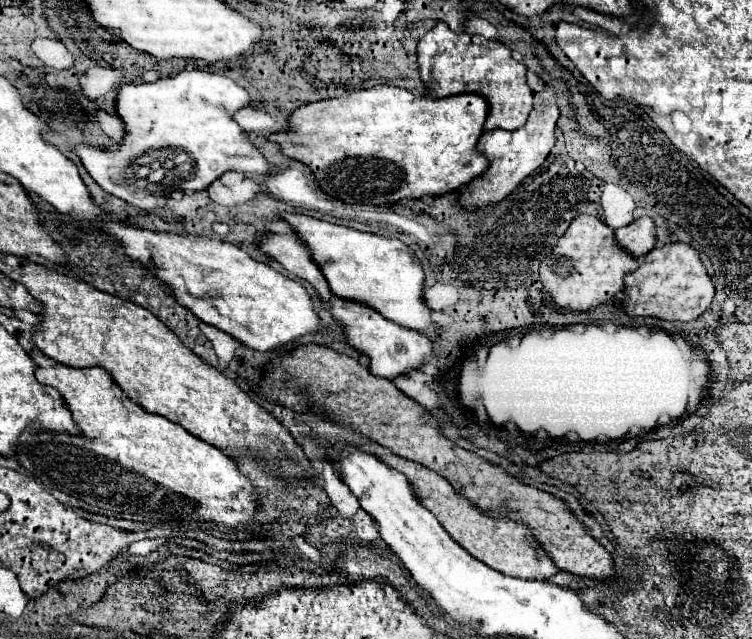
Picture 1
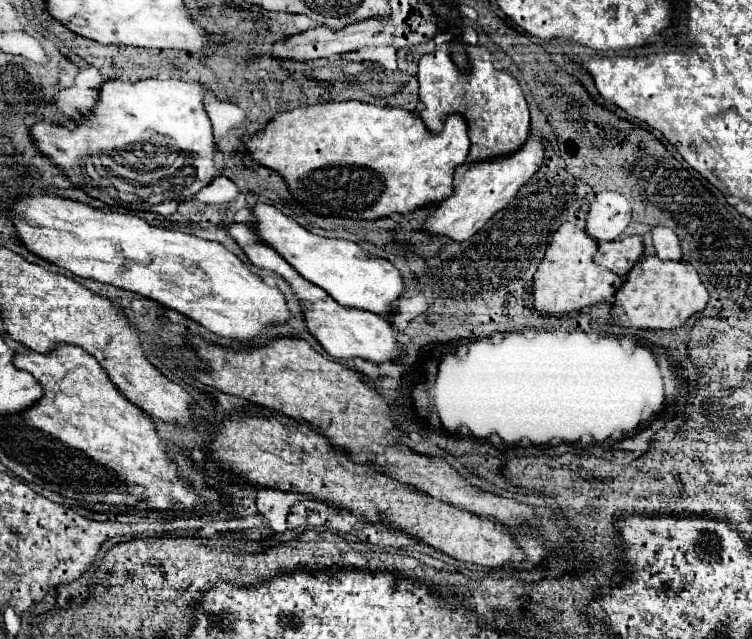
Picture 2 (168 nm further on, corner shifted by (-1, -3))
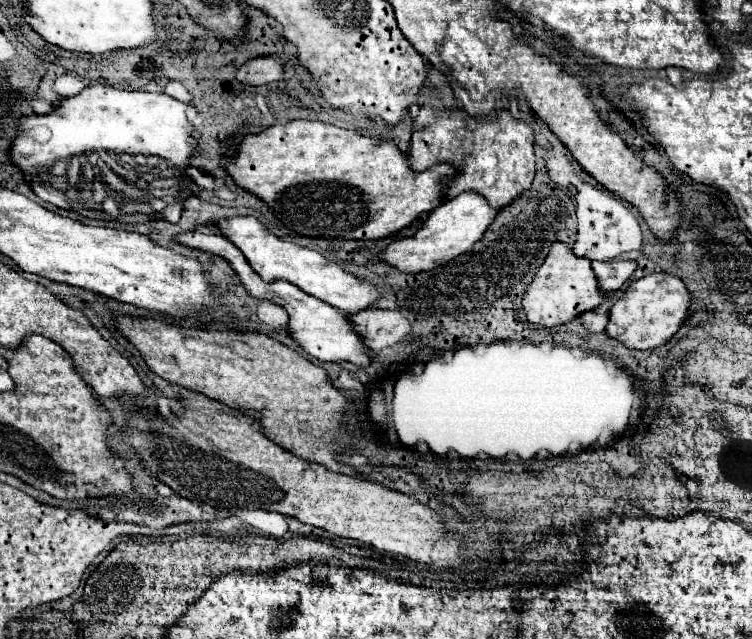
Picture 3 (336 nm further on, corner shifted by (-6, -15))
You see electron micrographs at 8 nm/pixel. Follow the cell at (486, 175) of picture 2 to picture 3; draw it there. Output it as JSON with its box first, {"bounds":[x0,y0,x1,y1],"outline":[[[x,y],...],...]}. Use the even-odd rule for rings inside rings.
{"bounds":[379,192,497,274],"outline":[[[463,192],[455,200],[447,200],[441,206],[437,206],[423,222],[423,226],[409,238],[401,238],[391,242],[381,254],[379,260],[385,264],[405,272],[405,274],[419,274],[429,272],[433,266],[441,266],[449,262],[451,258],[467,252],[473,248],[473,244],[483,236],[483,232],[489,228],[489,224],[495,220],[497,210],[493,210],[483,196],[477,192]]]}

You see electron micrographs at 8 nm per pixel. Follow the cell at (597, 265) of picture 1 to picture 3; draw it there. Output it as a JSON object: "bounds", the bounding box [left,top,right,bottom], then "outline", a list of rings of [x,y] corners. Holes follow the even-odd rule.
{"bounds":[523,242,609,328],"outline":[[[555,242],[551,244],[549,254],[543,266],[539,268],[537,276],[533,278],[533,282],[527,286],[523,294],[523,310],[531,324],[539,328],[553,328],[567,324],[569,320],[577,318],[583,312],[595,310],[605,298],[609,296],[605,296],[599,290],[591,262],[587,258],[575,256],[567,244]]]}

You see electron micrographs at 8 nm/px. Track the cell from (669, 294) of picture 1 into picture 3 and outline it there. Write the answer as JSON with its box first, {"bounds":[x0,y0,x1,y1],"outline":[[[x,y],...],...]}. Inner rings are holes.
{"bounds":[607,272,691,350],"outline":[[[653,272],[645,278],[633,280],[625,290],[623,298],[619,298],[609,310],[609,324],[607,334],[609,338],[619,340],[627,348],[649,350],[663,346],[671,336],[681,328],[683,320],[689,316],[691,296],[685,284],[671,274]]]}

